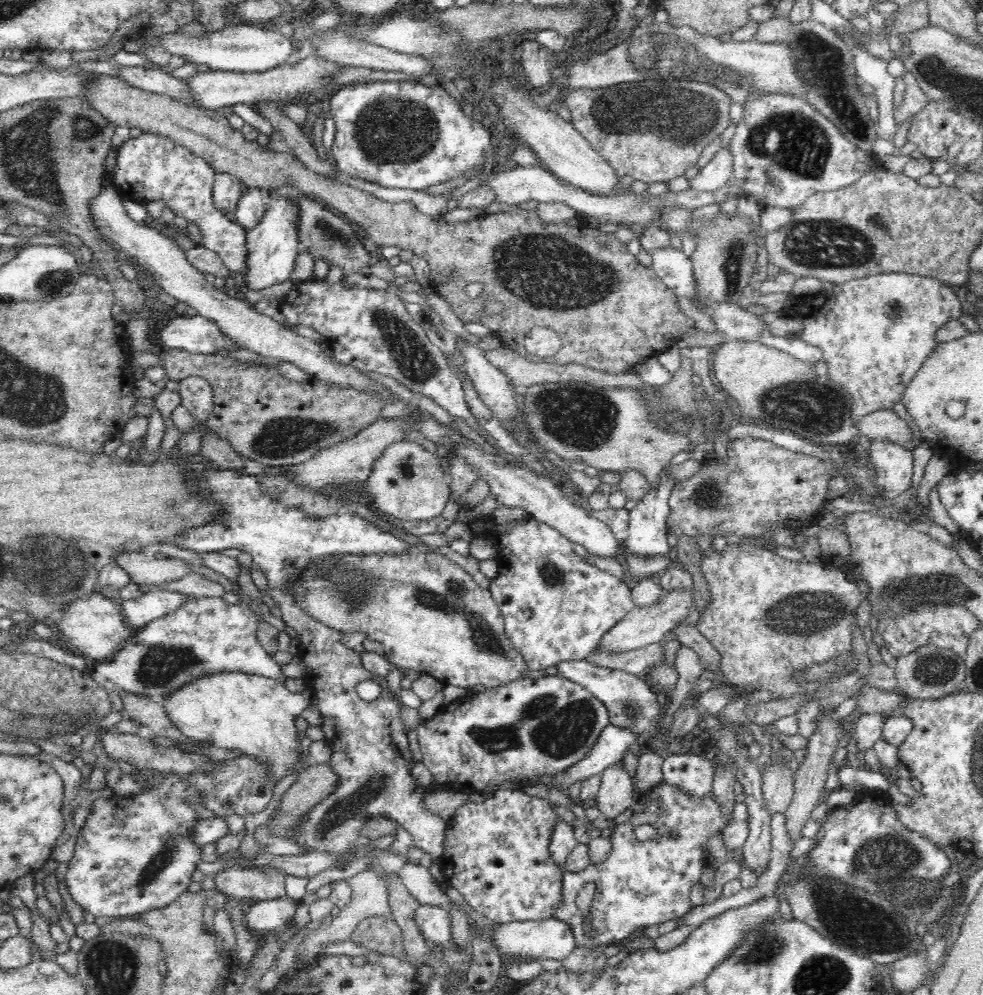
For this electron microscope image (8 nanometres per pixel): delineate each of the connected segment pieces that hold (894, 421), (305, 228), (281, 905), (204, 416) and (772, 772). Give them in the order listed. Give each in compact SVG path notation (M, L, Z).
M892 409L874 410L866 414L858 422L858 429L871 442L880 440L896 444L908 452L916 450L917 445L912 440L911 428Z
M302 195L302 196L297 196L295 199L291 200L296 200L296 208L297 208L297 237L298 240L300 242L301 248L303 248L304 250L307 250L308 252L310 252L310 254L312 254L314 260L315 259L320 259L322 258L322 260L326 260L327 263L329 264L329 267L331 266L336 266L338 268L341 268L345 274L347 273L356 273L356 272L365 272L365 273L369 273L368 269L370 266L370 255L369 252L367 251L367 249L362 248L362 244L360 244L360 242L358 242L358 240L356 240L356 236L354 235L354 231L352 230L352 226L348 223L346 223L344 221L344 219L342 219L341 217L338 217L334 214L332 214L332 212L330 212L330 210L326 210L326 208L322 208L322 204L318 204L318 202L315 202L315 199L311 198L310 196L306 196L306 195Z
M286 896L280 899L254 902L248 914L244 916L244 925L252 932L285 928L288 922L293 920L299 904L300 902L288 899Z
M189 376L179 384L181 405L188 409L196 421L206 423L213 410L213 393L209 382L200 377Z
M772 764L762 778L766 810L771 815L785 814L795 793L794 774L788 766Z

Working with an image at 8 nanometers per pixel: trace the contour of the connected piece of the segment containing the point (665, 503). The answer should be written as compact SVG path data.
M666 464L658 474L658 480L654 488L648 491L648 494L641 498L635 508L629 510L629 536L622 543L624 549L630 553L642 554L644 556L668 555L673 554L673 550L668 545L668 515L670 510L669 498L672 496L672 490L676 486L677 479L671 471L672 464Z

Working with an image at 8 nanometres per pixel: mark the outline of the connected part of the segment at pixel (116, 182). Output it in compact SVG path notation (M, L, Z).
M142 131L137 138L129 138L120 145L117 150L114 170L108 173L108 183L115 188L120 199L130 199L148 205L152 202L162 203L163 208L170 208L175 218L182 218L187 224L196 226L204 241L204 248L217 252L229 268L230 272L242 275L245 273L245 260L247 255L247 234L248 229L244 228L236 220L224 215L219 208L216 208L213 200L213 186L216 169L204 158L196 155L188 147L176 143L172 138L159 133Z

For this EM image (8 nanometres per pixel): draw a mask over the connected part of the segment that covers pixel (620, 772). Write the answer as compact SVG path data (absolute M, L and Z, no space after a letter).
M615 764L602 771L602 781L595 796L595 806L600 810L600 816L606 820L618 818L622 812L634 805L632 778L624 769L624 765Z

